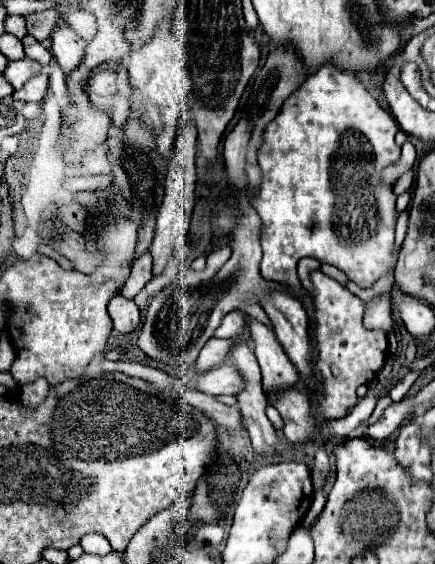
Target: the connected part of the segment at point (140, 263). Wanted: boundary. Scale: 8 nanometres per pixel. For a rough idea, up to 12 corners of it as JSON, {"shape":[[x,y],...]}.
{"shape":[[143,255],[133,263],[121,295],[133,297],[153,277],[151,255]]}

